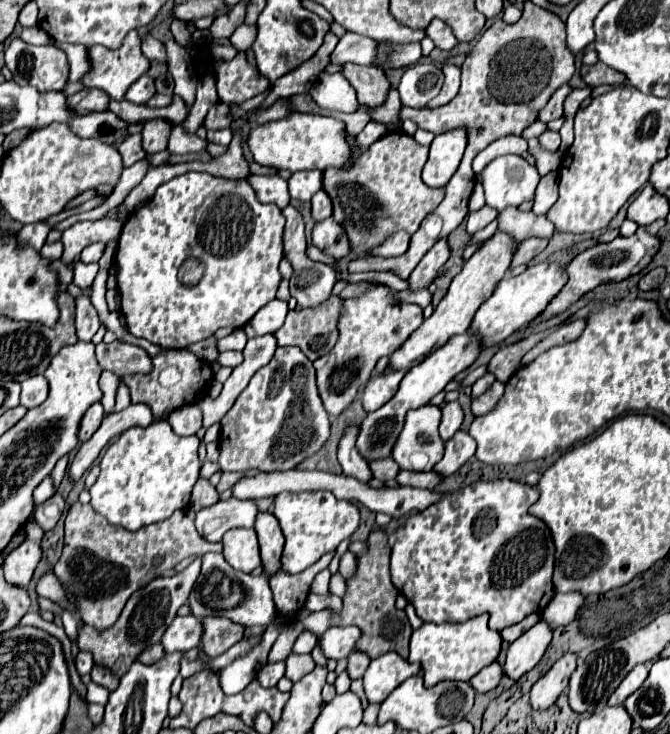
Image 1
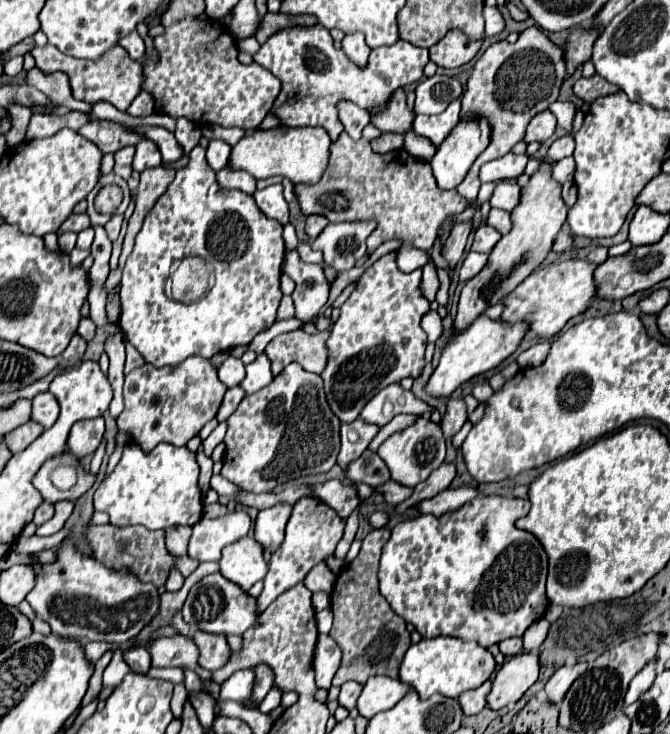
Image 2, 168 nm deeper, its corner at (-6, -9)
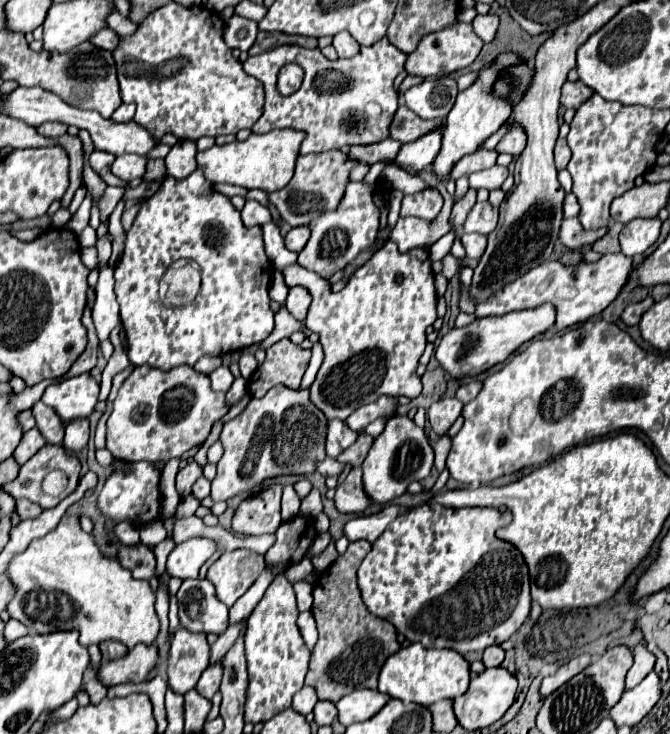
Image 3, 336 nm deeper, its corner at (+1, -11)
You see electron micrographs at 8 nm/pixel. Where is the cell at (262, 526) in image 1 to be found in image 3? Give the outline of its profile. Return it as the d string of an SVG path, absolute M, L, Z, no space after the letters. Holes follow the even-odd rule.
M273 484L255 498L241 502L233 516L233 530L243 530L247 536L273 534L281 520L281 490L283 486Z

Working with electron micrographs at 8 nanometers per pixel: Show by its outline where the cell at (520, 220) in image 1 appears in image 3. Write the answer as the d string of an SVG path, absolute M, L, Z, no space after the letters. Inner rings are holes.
M477 202L471 214L465 220L463 232L479 232L479 234L489 234L497 226L497 216L499 212L489 204L489 202Z

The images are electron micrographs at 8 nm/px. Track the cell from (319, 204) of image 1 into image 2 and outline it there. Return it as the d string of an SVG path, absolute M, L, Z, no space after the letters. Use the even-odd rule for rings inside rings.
M316 214L308 216L306 218L306 234L308 234L308 238L314 240L326 228L326 224L328 224L328 220L324 216L316 216Z

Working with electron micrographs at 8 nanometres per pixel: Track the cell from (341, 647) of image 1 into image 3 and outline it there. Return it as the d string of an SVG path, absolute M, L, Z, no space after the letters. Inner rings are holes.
M303 686L297 694L295 694L295 698L293 698L293 708L297 710L297 712L301 712L301 714L309 714L311 710L313 710L313 706L317 704L317 692L315 692L315 688L313 686Z

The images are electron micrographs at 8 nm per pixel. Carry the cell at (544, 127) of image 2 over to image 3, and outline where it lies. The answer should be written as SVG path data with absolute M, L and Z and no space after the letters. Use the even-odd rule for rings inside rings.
M513 126L511 132L507 132L507 136L497 144L497 152L507 152L513 156L519 156L523 152L527 144L527 134L523 130L523 126Z

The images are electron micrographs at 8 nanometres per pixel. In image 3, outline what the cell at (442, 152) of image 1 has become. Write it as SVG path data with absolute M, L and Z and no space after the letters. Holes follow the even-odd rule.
M509 52L509 54L499 54L497 60L495 60L495 64L493 64L489 70L481 72L479 80L477 80L473 86L469 86L467 90L459 92L457 102L455 102L455 106L453 106L453 110L449 112L447 122L445 122L441 150L439 150L439 154L437 154L437 158L435 158L433 166L431 166L437 176L441 176L441 178L449 176L451 170L453 170L453 166L455 166L465 154L477 152L477 148L479 148L491 134L495 134L495 132L501 128L501 124L509 118L509 114L511 114L511 102L495 98L495 96L491 94L491 86L493 86L497 74L499 74L505 66L511 66L511 64L517 64L517 62L519 62L519 56L517 56L517 54L511 54L511 52Z

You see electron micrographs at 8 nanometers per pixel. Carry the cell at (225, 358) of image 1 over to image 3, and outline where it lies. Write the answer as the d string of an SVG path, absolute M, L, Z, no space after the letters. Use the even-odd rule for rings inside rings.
M219 366L217 370L213 370L211 374L209 374L209 378L211 378L211 386L215 388L215 390L221 390L221 392L227 392L229 388L231 388L231 384L233 384L233 374L231 374L231 370L227 368L227 366Z

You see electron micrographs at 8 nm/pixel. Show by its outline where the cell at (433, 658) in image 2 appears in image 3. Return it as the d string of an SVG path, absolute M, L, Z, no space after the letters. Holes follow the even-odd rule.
M411 644L387 658L385 666L381 668L377 688L379 692L389 694L391 698L431 706L445 698L459 698L463 692L467 692L469 680L471 680L469 662L459 652L447 650L447 648L427 650L421 644Z

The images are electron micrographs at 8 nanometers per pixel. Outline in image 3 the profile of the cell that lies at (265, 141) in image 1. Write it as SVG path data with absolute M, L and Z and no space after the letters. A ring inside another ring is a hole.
M271 130L267 134L251 134L247 140L233 140L225 146L213 146L207 152L197 154L197 164L201 166L205 178L211 184L227 182L235 186L245 186L249 190L263 188L275 192L289 184L295 174L295 162L299 158L299 146L305 134L299 130Z

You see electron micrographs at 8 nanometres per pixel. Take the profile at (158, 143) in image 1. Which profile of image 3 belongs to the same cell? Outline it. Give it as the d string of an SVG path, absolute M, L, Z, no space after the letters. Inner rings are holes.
M123 154L123 156L117 156L117 158L115 158L111 170L113 170L115 176L119 176L121 180L131 182L131 180L143 178L143 174L145 174L145 164L147 164L147 158L143 158L143 156Z

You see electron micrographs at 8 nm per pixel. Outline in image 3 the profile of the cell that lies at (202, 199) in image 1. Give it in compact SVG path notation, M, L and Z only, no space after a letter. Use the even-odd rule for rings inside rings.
M197 168L197 170L195 170L195 172L191 172L191 174L189 174L189 176L187 176L187 178L183 178L183 180L177 180L177 178L173 178L173 176L167 176L167 178L165 178L165 180L163 180L163 184L161 184L161 188L159 188L159 190L157 190L157 192L155 192L155 194L153 194L153 196L151 196L151 198L149 198L149 200L147 200L147 202L145 202L145 204L143 204L143 208L141 208L141 210L139 210L139 214L137 214L137 218L135 218L135 222L133 222L133 226L131 226L131 230L129 230L129 232L127 232L127 242L125 242L125 252L123 252L123 256L121 256L121 260L119 260L119 264L117 264L117 268L115 268L115 280L117 280L117 284L115 284L115 294L117 294L117 302L119 302L119 306L121 306L121 324L123 324L123 330L125 330L125 338L127 338L127 354L129 354L129 360L131 360L131 364L133 364L133 366L143 366L143 364L147 364L147 366L155 366L155 368L161 368L161 370L169 370L169 368L175 368L175 366L181 366L181 364L189 364L189 366L193 366L193 364L195 364L195 362L197 362L197 360L199 360L199 358L203 358L203 356L223 356L223 354L227 354L227 352L233 352L233 350L239 350L239 348L245 348L245 346L251 346L251 344L255 344L255 342L261 342L261 340L265 340L265 338L267 338L267 336L269 336L269 332L271 332L271 330L273 330L273 310L271 310L271 306L269 306L269 304L271 304L271 298L269 298L269 282L271 282L271 272L273 272L273 268L271 268L271 262L269 262L269 258L267 258L267 256L265 256L265 248L263 248L263 232L261 232L261 226L253 226L253 228L247 228L247 226L245 226L245 224L243 224L243 222L241 222L241 212L239 212L239 210L237 210L237 208L235 208L235 206L233 206L233 204L231 204L231 198L229 198L229 196L225 196L225 194L221 194L221 192L217 192L217 190L213 190L213 184L209 184L209 182L207 182L207 180L205 180L205 178L203 178L203 172L201 172L201 168ZM175 260L195 260L195 262L197 262L197 264L201 264L201 270L203 270L203 284L201 284L201 292L199 292L199 296L197 296L197 298L195 298L195 302L193 302L193 304L187 304L187 306L181 306L181 308L165 308L165 306L163 306L163 304L161 304L161 300L162 300L162 302L163 302L163 296L165 296L165 292L167 292L167 284L165 284L165 282L163 282L163 277L162 277L162 278L161 278L161 276L165 276L165 273L164 273L164 275L163 275L163 272L165 272L165 270L167 270L167 268L169 268L169 266L171 266L171 264L173 264L173 262L175 262Z

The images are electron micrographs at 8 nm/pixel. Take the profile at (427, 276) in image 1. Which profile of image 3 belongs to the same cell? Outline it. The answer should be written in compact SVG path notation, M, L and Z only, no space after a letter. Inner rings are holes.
M469 188L469 192L467 192L467 194L453 206L453 210L451 210L449 222L451 222L453 230L463 228L463 224L465 224L465 220L467 220L467 214L471 212L473 206L475 206L475 190Z

